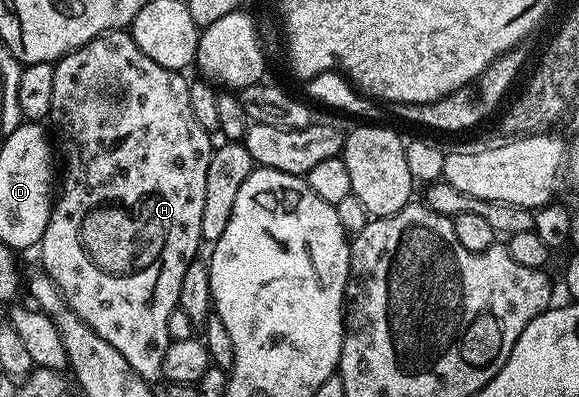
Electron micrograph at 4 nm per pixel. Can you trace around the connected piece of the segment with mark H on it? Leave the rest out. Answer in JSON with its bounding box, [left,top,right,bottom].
[38,29,209,381]

